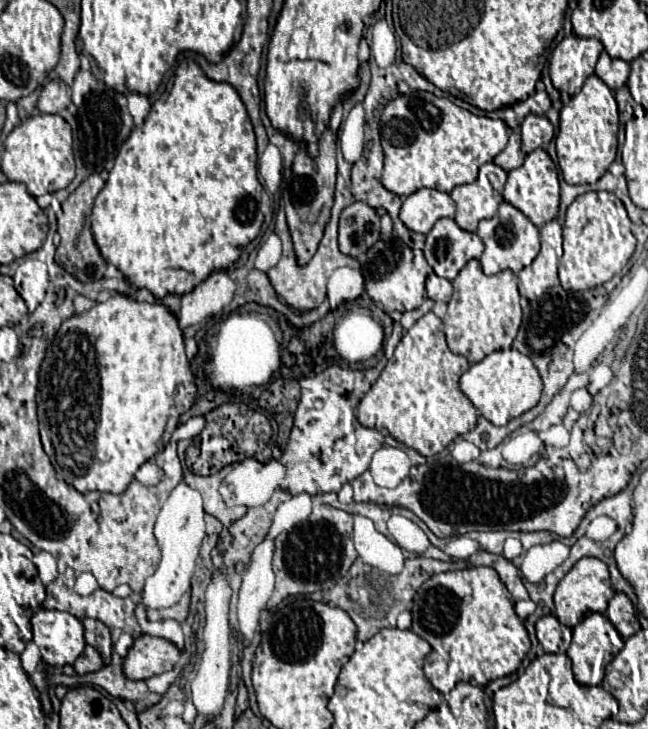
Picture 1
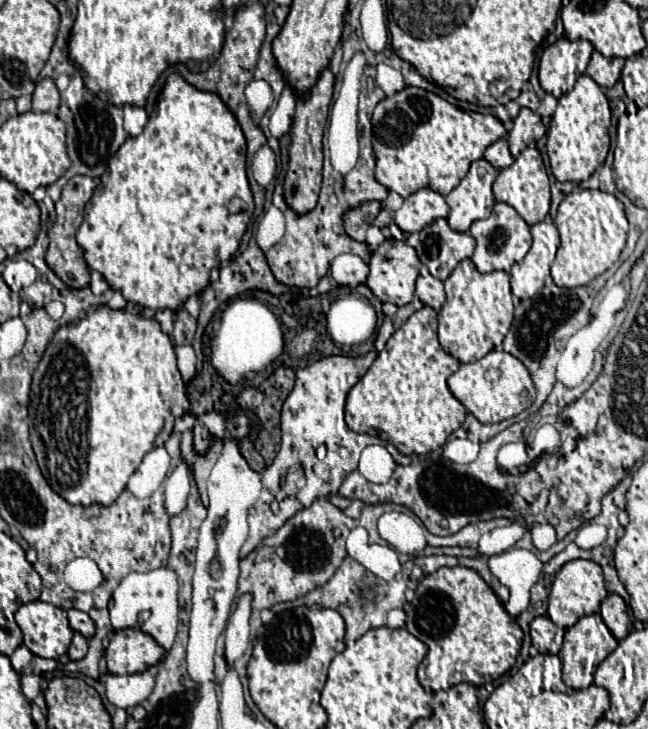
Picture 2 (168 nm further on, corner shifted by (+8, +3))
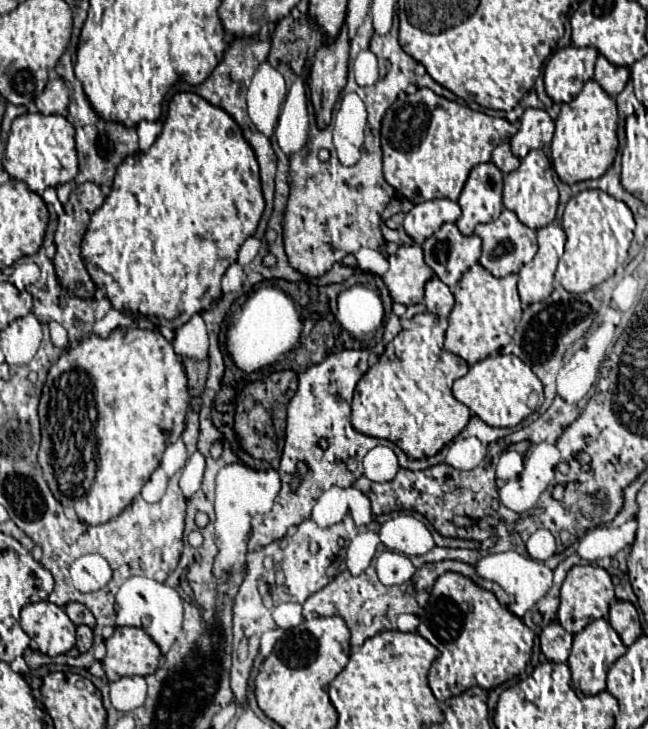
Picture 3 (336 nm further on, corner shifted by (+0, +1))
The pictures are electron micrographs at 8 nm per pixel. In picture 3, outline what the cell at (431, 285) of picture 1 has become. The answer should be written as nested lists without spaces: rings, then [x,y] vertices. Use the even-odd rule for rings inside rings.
[[[436,275],[426,283],[426,297],[424,303],[428,307],[430,313],[440,315],[440,317],[448,317],[448,313],[454,307],[454,295],[450,293],[448,285],[444,285]]]

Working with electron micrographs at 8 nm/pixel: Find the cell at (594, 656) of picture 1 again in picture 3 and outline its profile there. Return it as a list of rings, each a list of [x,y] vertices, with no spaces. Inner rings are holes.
[[[596,619],[594,623],[590,623],[584,631],[574,635],[574,645],[572,645],[572,651],[568,657],[568,667],[572,671],[574,687],[578,691],[582,691],[584,695],[596,695],[596,693],[604,691],[606,689],[606,673],[608,673],[610,665],[624,653],[626,653],[624,643],[606,619]]]

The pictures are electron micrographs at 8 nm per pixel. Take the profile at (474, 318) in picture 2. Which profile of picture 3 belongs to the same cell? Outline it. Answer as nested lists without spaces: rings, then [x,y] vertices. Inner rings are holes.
[[[480,263],[470,267],[470,271],[462,275],[458,285],[452,287],[456,305],[448,317],[444,349],[462,357],[468,365],[474,365],[494,355],[496,351],[504,349],[512,341],[516,325],[520,323],[520,317],[522,317],[516,281],[518,281],[518,275],[506,275],[498,279],[490,275]]]

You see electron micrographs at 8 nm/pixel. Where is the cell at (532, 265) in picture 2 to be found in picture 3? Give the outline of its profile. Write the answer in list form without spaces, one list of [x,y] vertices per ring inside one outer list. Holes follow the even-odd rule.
[[[559,224],[538,229],[538,253],[518,273],[517,289],[523,306],[542,301],[552,293],[554,273],[565,243],[566,233]]]

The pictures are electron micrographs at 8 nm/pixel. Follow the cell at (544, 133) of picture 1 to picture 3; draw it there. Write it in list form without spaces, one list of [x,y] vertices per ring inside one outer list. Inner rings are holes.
[[[526,109],[520,119],[520,129],[512,137],[512,153],[522,159],[532,149],[544,149],[554,135],[554,121],[544,109]]]

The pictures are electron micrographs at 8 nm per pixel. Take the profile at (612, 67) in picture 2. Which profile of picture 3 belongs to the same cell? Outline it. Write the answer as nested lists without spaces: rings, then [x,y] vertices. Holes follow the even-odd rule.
[[[604,55],[598,57],[598,63],[596,63],[596,75],[594,79],[600,83],[600,87],[608,93],[608,95],[618,95],[626,81],[630,79],[630,71],[626,67],[616,67],[612,65]]]

